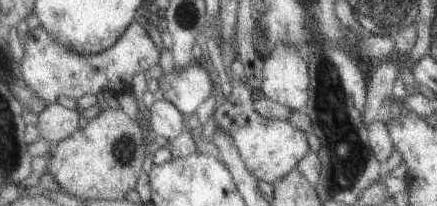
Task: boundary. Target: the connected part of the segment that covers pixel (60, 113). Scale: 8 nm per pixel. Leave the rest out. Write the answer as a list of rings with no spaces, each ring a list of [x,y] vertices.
[[[55,103],[39,114],[37,128],[41,132],[41,138],[55,144],[73,136],[81,128],[81,120],[83,115],[80,108],[69,109]]]

